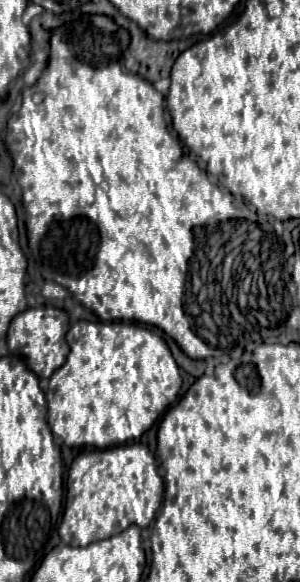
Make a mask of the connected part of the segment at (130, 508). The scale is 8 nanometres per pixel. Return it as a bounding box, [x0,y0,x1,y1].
[59,444,165,546]

